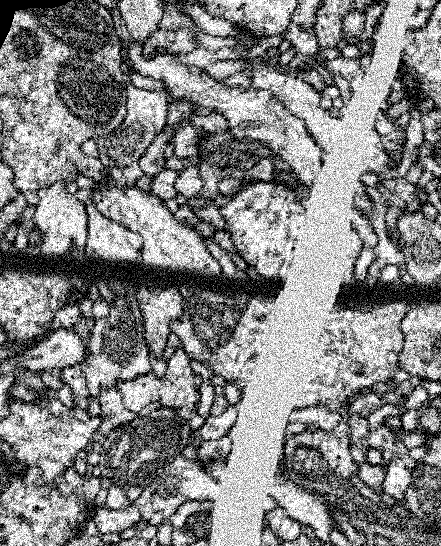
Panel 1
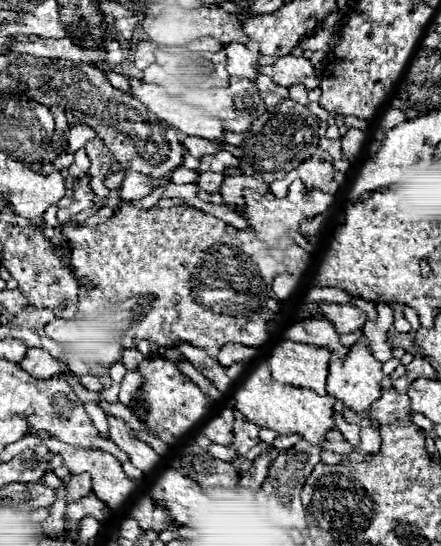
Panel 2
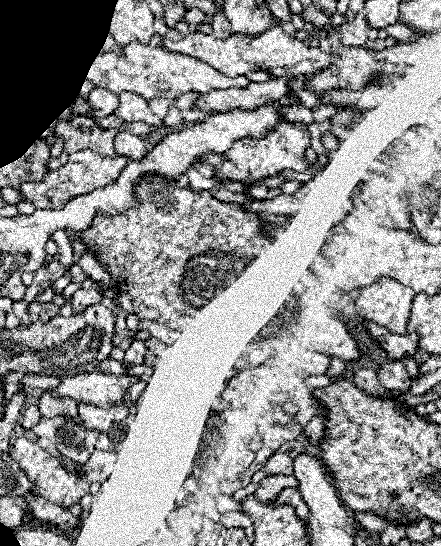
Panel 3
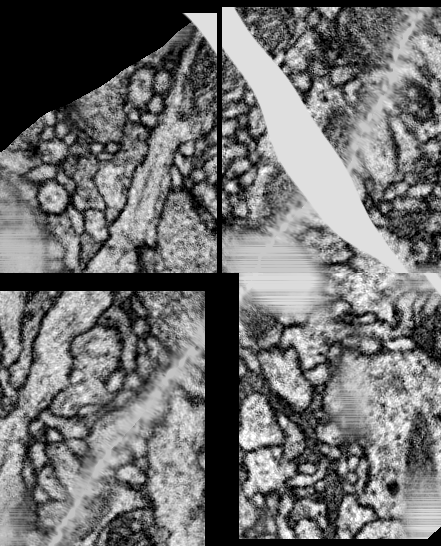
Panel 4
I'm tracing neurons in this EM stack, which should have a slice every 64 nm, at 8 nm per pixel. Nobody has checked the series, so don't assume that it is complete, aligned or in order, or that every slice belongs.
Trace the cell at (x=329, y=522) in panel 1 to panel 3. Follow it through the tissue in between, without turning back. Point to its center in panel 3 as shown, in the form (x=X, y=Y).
(x=100, y=389)

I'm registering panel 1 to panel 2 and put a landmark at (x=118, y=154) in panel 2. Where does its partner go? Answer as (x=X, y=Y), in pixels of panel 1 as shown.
(x=342, y=450)

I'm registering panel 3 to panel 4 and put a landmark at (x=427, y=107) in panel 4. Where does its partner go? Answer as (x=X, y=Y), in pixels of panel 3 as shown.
(x=71, y=441)

